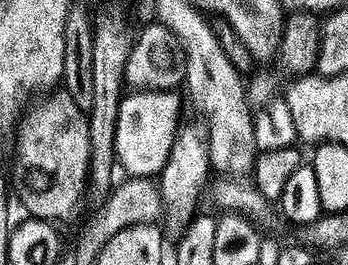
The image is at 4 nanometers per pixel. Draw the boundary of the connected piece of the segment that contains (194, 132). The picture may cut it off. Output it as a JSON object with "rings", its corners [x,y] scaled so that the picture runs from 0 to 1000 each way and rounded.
{"rings":[[[586,472],[517,479],[497,543],[497,581],[486,615],[457,672],[457,706],[468,751],[468,796],[474,792],[474,838],[468,868],[483,909],[503,921],[532,883],[532,864],[569,819],[566,747],[592,713],[589,668],[606,657],[601,619],[601,540],[595,532],[595,491]]]}

